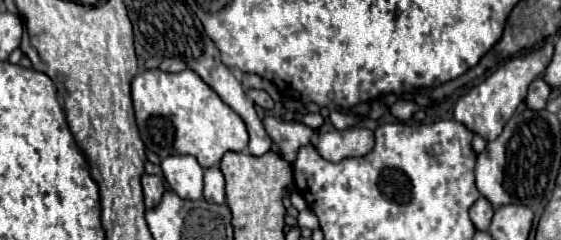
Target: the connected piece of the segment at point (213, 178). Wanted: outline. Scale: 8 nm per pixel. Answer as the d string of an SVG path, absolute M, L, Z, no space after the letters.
M219 166L205 170L203 198L211 204L223 204L225 202L225 180L223 180Z

